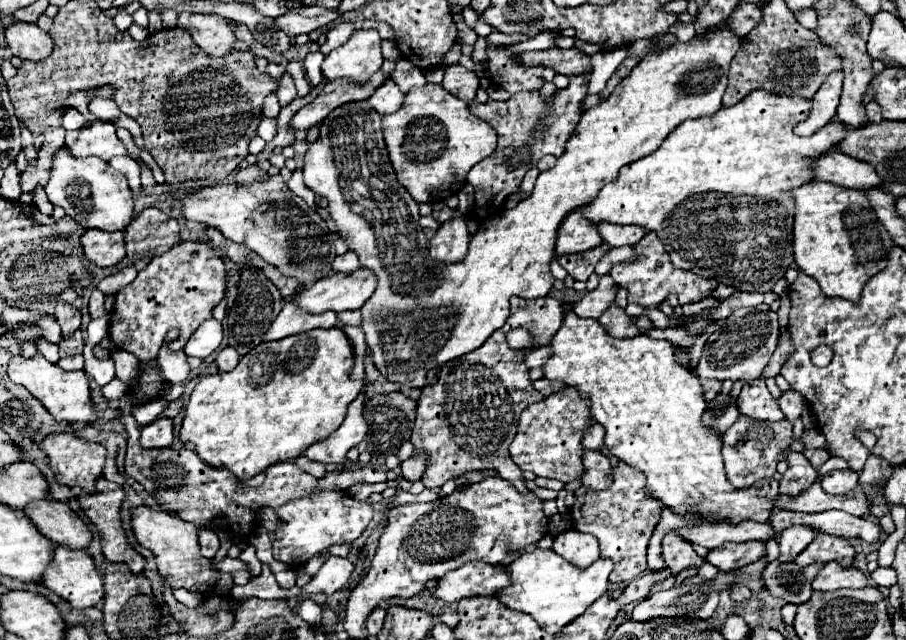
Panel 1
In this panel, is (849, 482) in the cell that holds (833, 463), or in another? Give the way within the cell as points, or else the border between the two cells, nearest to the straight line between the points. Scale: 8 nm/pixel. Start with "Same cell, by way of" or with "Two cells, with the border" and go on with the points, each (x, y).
Two cells, with the border (820, 481), (822, 480), (822, 477), (825, 476), (825, 474), (828, 474), (833, 470), (842, 470), (849, 468)

